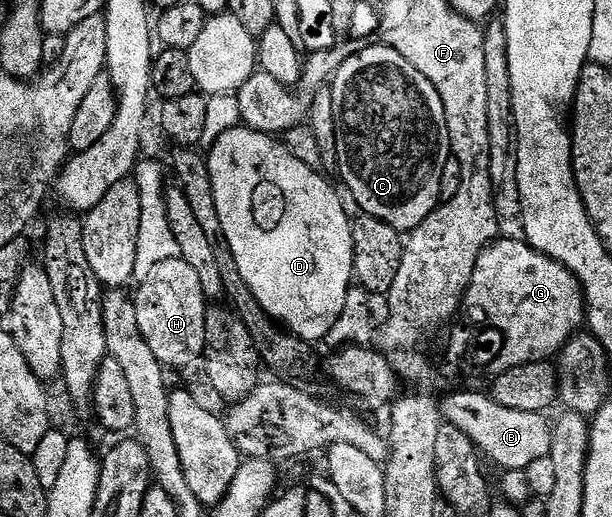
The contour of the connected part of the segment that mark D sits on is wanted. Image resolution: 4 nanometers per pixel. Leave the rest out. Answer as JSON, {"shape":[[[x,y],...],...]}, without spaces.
{"shape":[[[245,124],[224,132],[224,136],[216,139],[209,150],[206,162],[211,172],[217,215],[252,296],[270,319],[303,341],[315,344],[321,338],[322,341],[329,339],[336,320],[340,320],[347,308],[355,281],[354,227],[351,215],[346,215],[342,207],[341,196],[325,182],[327,179],[315,167],[300,164],[300,160],[296,160],[277,137],[252,130]]]}

